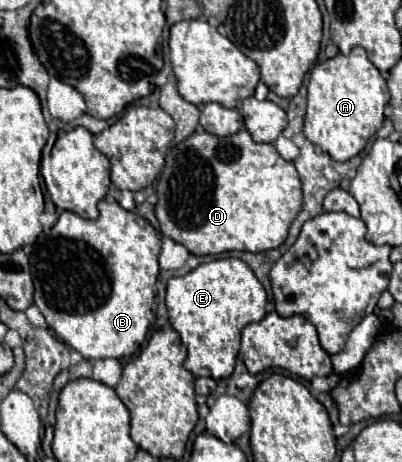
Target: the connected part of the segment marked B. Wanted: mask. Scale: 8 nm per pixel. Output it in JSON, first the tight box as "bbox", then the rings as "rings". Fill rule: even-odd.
{"bbox":[30,199,160,361],"rings":[[[102,199],[100,201],[100,215],[98,219],[94,221],[88,221],[88,219],[82,219],[80,215],[72,213],[72,211],[62,211],[56,225],[50,229],[50,235],[42,241],[42,247],[36,247],[34,255],[30,257],[30,267],[32,267],[32,277],[34,277],[34,303],[36,307],[40,309],[40,313],[46,317],[46,323],[48,327],[66,343],[70,345],[72,349],[76,349],[84,359],[88,361],[96,361],[96,359],[106,359],[106,357],[114,357],[114,359],[122,359],[122,357],[132,357],[140,345],[144,343],[146,339],[146,333],[148,333],[148,327],[154,323],[154,311],[152,311],[152,305],[154,305],[154,285],[156,285],[156,279],[158,279],[158,253],[160,253],[160,237],[156,233],[156,229],[140,215],[132,213],[132,211],[126,211],[122,209],[116,201],[106,201]]]}

